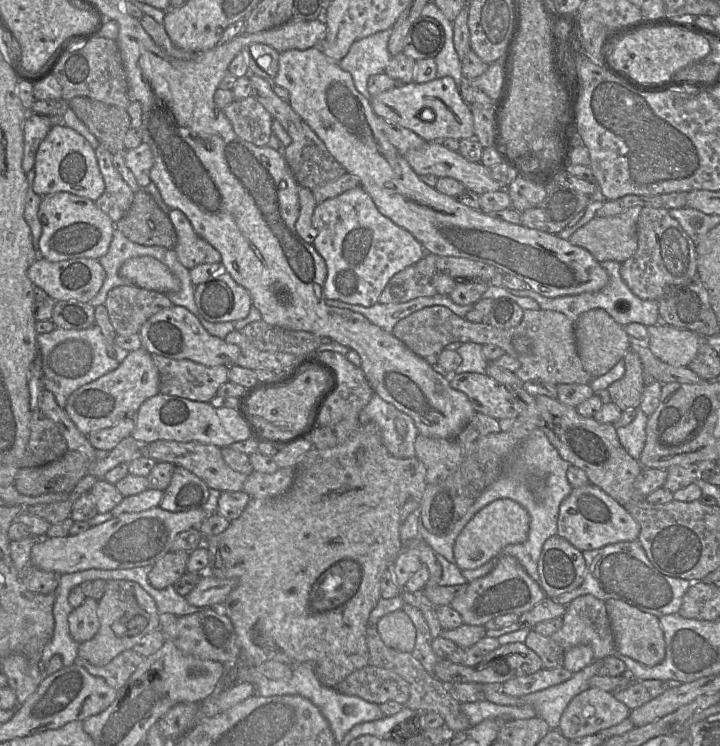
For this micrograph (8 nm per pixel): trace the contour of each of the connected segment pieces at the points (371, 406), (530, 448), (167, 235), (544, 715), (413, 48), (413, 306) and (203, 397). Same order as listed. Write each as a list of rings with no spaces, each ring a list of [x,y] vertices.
[[[373,394],[360,412],[358,421],[362,425],[375,422],[385,447],[394,457],[405,459],[416,456],[414,444],[419,431],[413,419],[378,394]]]
[[[536,428],[517,447],[505,473],[481,493],[465,516],[455,524],[451,532],[443,536],[431,534],[420,521],[420,538],[427,542],[436,554],[440,554],[447,561],[454,563],[453,549],[455,541],[473,516],[497,499],[514,500],[522,505],[530,515],[530,529],[527,540],[521,544],[506,546],[498,556],[483,566],[473,570],[462,570],[462,574],[470,583],[489,574],[502,557],[513,556],[520,562],[529,576],[539,583],[538,560],[543,545],[548,538],[557,535],[559,506],[573,490],[566,475],[570,465],[570,463],[562,459],[545,433],[540,428]]]
[[[143,188],[135,193],[129,210],[115,223],[115,229],[118,229],[131,242],[143,246],[174,249],[177,244],[177,235],[168,214],[159,208],[153,197]]]
[[[602,660],[594,662],[558,685],[551,686],[521,698],[523,704],[531,705],[537,716],[548,724],[550,730],[558,730],[560,719],[571,700],[590,688],[590,679],[597,675]]]
[[[420,16],[410,26],[401,53],[415,61],[434,59],[443,45],[444,31],[441,24],[433,18]]]
[[[436,294],[435,296],[421,296],[403,303],[379,303],[364,307],[349,304],[339,300],[325,299],[328,306],[348,309],[365,316],[373,324],[384,331],[391,333],[398,321],[408,315],[428,306],[445,306],[460,317],[465,317],[471,311],[473,305],[459,305],[451,300],[449,296]]]
[[[151,354],[159,372],[159,391],[162,394],[210,402],[218,388],[228,379],[229,367],[205,366],[188,359],[175,360]]]

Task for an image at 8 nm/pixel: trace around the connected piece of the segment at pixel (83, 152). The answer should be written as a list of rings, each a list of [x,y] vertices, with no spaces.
[[[55,125],[50,128],[38,147],[33,170],[35,177],[32,189],[42,197],[58,192],[69,192],[95,201],[105,190],[95,149],[81,134],[67,126]]]

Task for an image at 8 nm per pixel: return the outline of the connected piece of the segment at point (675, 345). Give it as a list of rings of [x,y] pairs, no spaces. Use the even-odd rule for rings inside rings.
[[[665,323],[647,327],[646,345],[661,361],[672,366],[688,366],[698,352],[701,336],[691,330]]]

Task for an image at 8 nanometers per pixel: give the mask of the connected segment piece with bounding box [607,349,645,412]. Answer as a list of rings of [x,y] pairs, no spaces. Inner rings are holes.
[[[630,349],[625,354],[623,361],[625,364],[623,377],[607,388],[611,402],[622,412],[639,408],[645,387],[643,364],[638,354]]]

